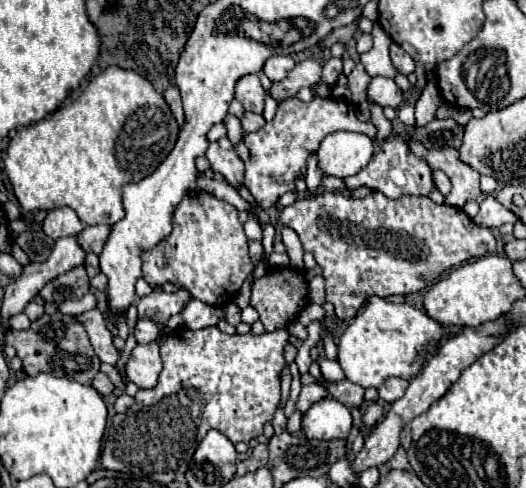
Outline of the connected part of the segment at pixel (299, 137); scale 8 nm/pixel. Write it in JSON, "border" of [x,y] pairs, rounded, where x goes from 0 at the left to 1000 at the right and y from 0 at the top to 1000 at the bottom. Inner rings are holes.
{"border":[[[601,199],[589,211],[570,203],[548,203],[529,215],[525,240],[506,252],[494,268],[471,273],[464,297],[475,305],[475,330],[468,330],[464,379],[475,387],[494,424],[510,428],[529,416],[529,408],[559,387],[567,363],[582,359],[582,326],[593,309],[605,309],[612,285],[639,268],[681,268],[700,281],[715,281],[715,260],[703,248],[684,248],[677,223],[665,211],[639,207],[631,199]]]}

